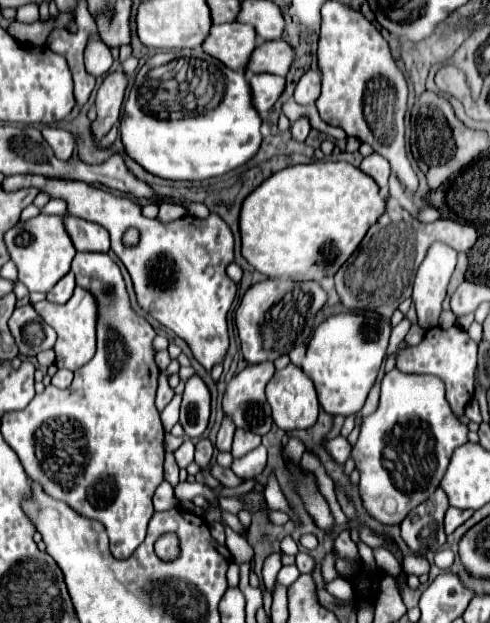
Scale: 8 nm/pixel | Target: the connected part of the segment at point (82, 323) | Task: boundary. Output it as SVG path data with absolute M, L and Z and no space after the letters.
M75 287L73 297L65 305L49 303L47 299L41 303L35 303L35 311L41 315L41 319L51 325L57 333L57 343L53 347L57 359L57 369L69 369L77 371L85 363L89 363L95 355L95 323L97 323L97 303L89 291L83 287Z

